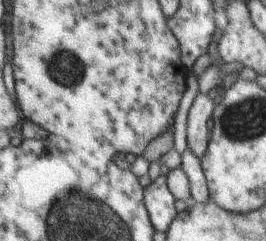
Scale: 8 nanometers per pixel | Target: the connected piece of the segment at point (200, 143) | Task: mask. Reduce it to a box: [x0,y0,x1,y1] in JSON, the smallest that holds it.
[187,92,215,160]

